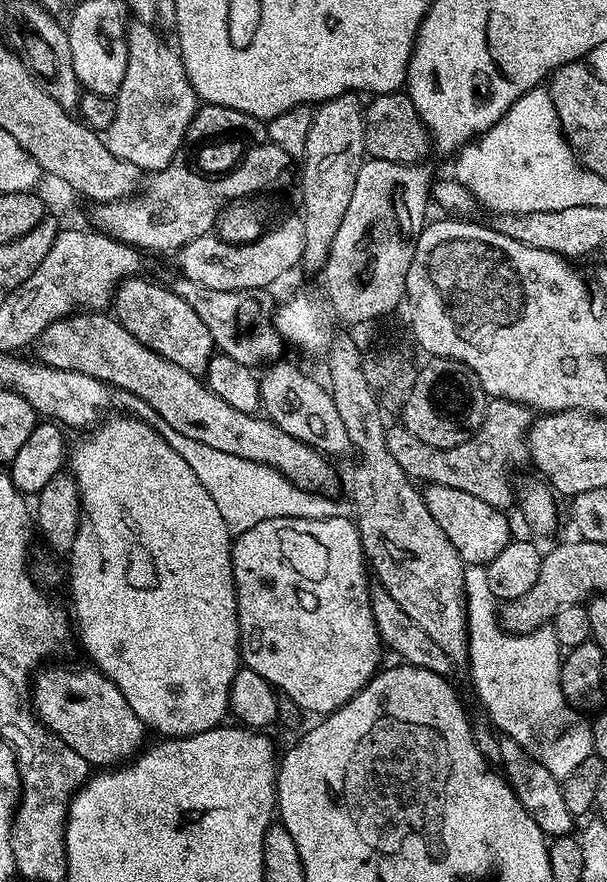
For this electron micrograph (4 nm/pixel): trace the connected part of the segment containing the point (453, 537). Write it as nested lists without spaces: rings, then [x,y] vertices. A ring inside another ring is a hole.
[[[427,485],[422,492],[424,505],[434,514],[434,522],[442,526],[446,538],[458,550],[460,559],[465,565],[488,565],[513,539],[514,532],[508,525],[505,513],[499,508],[492,508],[488,502],[482,502],[482,498],[474,498],[474,494],[466,494],[466,490],[454,490],[452,486]]]

